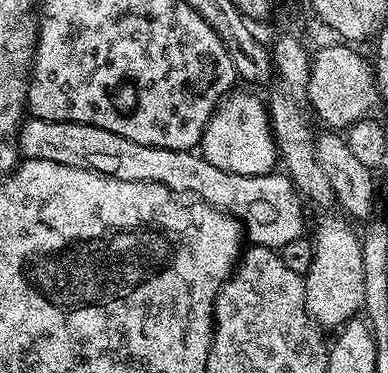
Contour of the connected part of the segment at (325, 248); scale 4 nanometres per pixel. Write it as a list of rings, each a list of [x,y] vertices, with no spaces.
[[[335,213],[319,215],[318,230],[312,236],[314,258],[310,270],[304,274],[306,310],[311,322],[326,331],[334,331],[345,325],[363,308],[364,301],[362,243],[359,234],[356,231],[354,234],[353,227],[349,225],[351,222]]]

